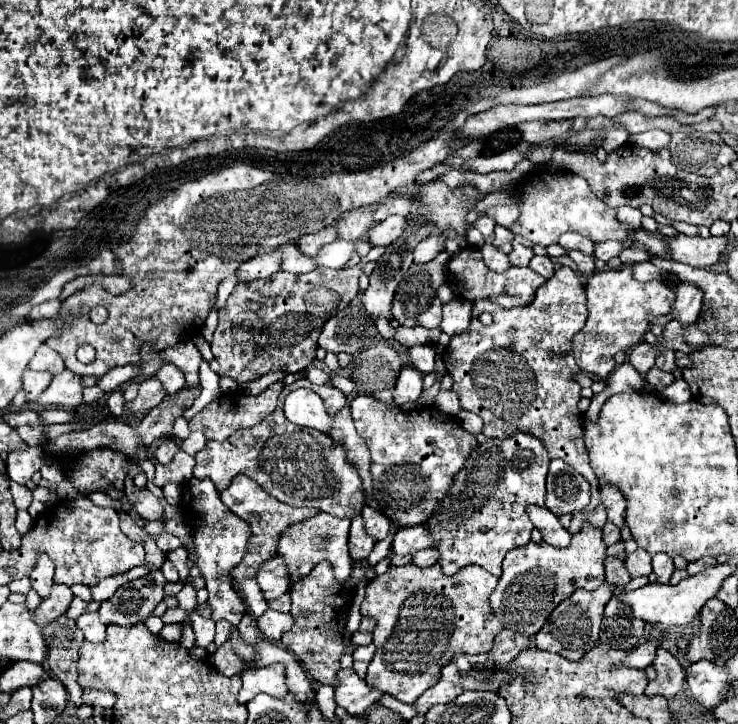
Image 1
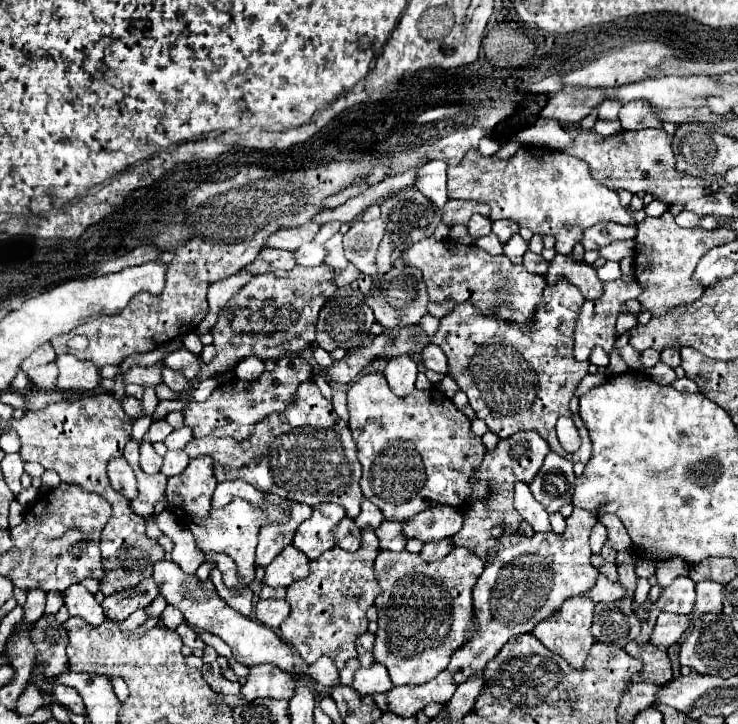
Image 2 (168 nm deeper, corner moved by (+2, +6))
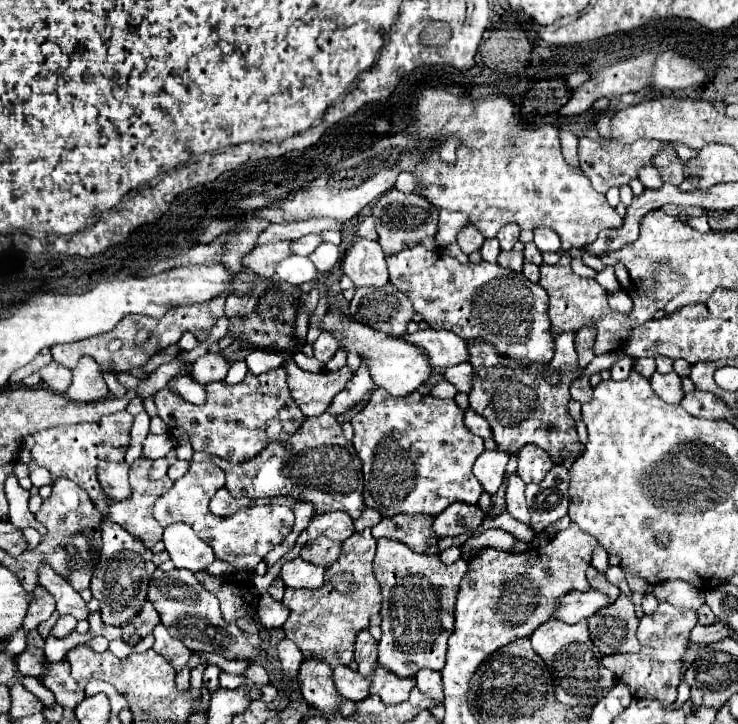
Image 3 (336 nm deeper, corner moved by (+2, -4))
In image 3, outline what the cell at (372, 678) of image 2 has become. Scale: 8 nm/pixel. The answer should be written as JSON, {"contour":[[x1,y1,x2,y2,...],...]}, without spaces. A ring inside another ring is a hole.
{"contour":[[385,668,375,670,375,678,371,684,371,694,381,696,385,704,399,704,407,700,409,692,415,688,415,678,399,678]]}

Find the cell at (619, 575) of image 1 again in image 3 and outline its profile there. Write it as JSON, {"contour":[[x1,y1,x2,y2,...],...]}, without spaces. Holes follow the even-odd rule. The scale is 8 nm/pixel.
{"contour":[[589,566,589,570,587,570,587,580,589,580,591,588,595,588,595,590,603,592,611,602,615,602,615,600,617,600,617,596,621,594,621,590,619,590,617,586,613,586,613,584,605,578,605,574,597,572,593,566]]}

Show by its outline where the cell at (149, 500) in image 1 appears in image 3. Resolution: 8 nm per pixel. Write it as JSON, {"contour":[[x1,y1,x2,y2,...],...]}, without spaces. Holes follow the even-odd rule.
{"contour":[[103,462,97,468,99,484,103,492,113,500,125,500,131,494,131,486,127,480,127,462,115,464,115,462]]}

